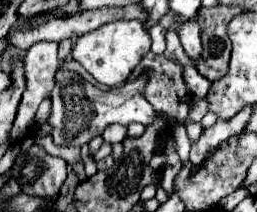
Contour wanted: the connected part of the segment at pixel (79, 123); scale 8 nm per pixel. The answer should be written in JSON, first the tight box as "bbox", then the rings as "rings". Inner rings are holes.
{"bbox":[47,71,159,149],"rings":[[[57,71],[55,89],[51,93],[51,115],[47,119],[47,125],[51,125],[53,143],[59,147],[81,149],[93,137],[103,135],[105,127],[111,123],[129,125],[131,121],[139,121],[145,127],[151,125],[151,121],[155,121],[159,117],[159,113],[155,113],[155,109],[151,109],[151,105],[143,97],[145,81],[147,81],[147,77],[143,75],[121,87],[103,91],[103,89],[87,83],[73,71]]]}

